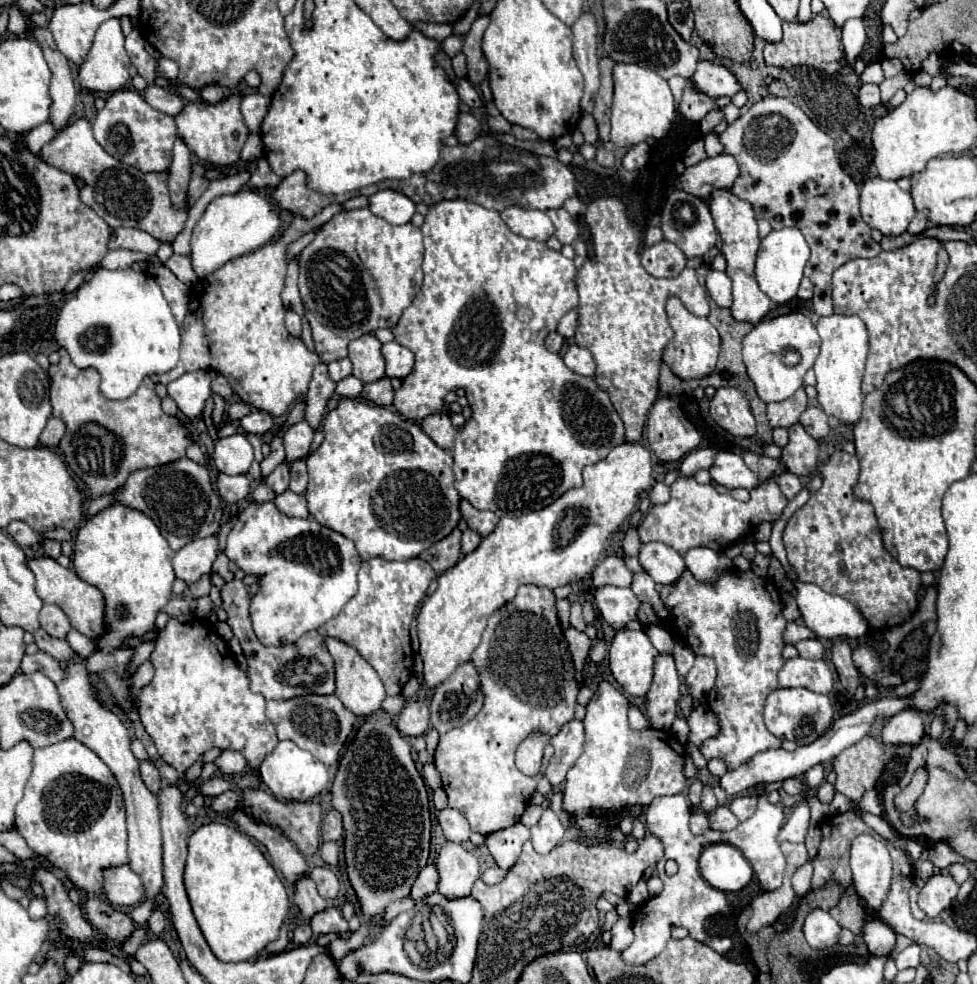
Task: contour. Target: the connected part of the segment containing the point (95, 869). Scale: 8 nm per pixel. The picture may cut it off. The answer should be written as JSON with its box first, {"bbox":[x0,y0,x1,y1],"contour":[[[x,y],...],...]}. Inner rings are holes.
{"bbox":[15,738,129,894],"contour":[[[75,738],[35,750],[33,774],[27,780],[25,794],[15,810],[15,828],[23,834],[33,852],[61,868],[73,886],[91,894],[103,894],[103,872],[107,868],[129,864],[125,804],[121,800],[119,784],[105,762]]]}

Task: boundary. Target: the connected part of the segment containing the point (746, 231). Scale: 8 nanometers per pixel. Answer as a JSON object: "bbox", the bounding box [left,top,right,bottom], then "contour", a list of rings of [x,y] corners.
{"bbox":[709,190,771,324],"contour":[[[715,190],[713,198],[709,202],[709,210],[713,214],[717,232],[721,236],[721,254],[727,260],[725,274],[733,280],[733,306],[731,316],[737,322],[751,322],[757,324],[771,306],[771,300],[765,292],[759,290],[759,284],[755,280],[755,254],[759,250],[759,236],[757,236],[757,220],[753,214],[753,208],[749,202],[739,200],[729,190]]]}

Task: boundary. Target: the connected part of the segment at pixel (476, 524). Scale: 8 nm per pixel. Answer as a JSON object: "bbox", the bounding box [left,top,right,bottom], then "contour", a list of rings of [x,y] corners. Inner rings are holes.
{"bbox":[459,500,499,536],"contour":[[[461,500],[461,506],[459,508],[461,508],[461,516],[469,524],[469,528],[471,530],[477,530],[483,536],[491,534],[493,528],[497,526],[497,522],[499,522],[499,518],[493,512],[489,512],[489,510],[477,510],[467,500]]]}

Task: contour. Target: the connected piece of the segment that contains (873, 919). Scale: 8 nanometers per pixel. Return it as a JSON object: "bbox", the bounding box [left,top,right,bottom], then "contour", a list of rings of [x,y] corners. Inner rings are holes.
{"bbox":[863,916,895,956],"contour":[[[869,916],[863,930],[863,938],[869,952],[875,956],[889,956],[895,946],[895,932],[877,916]]]}

